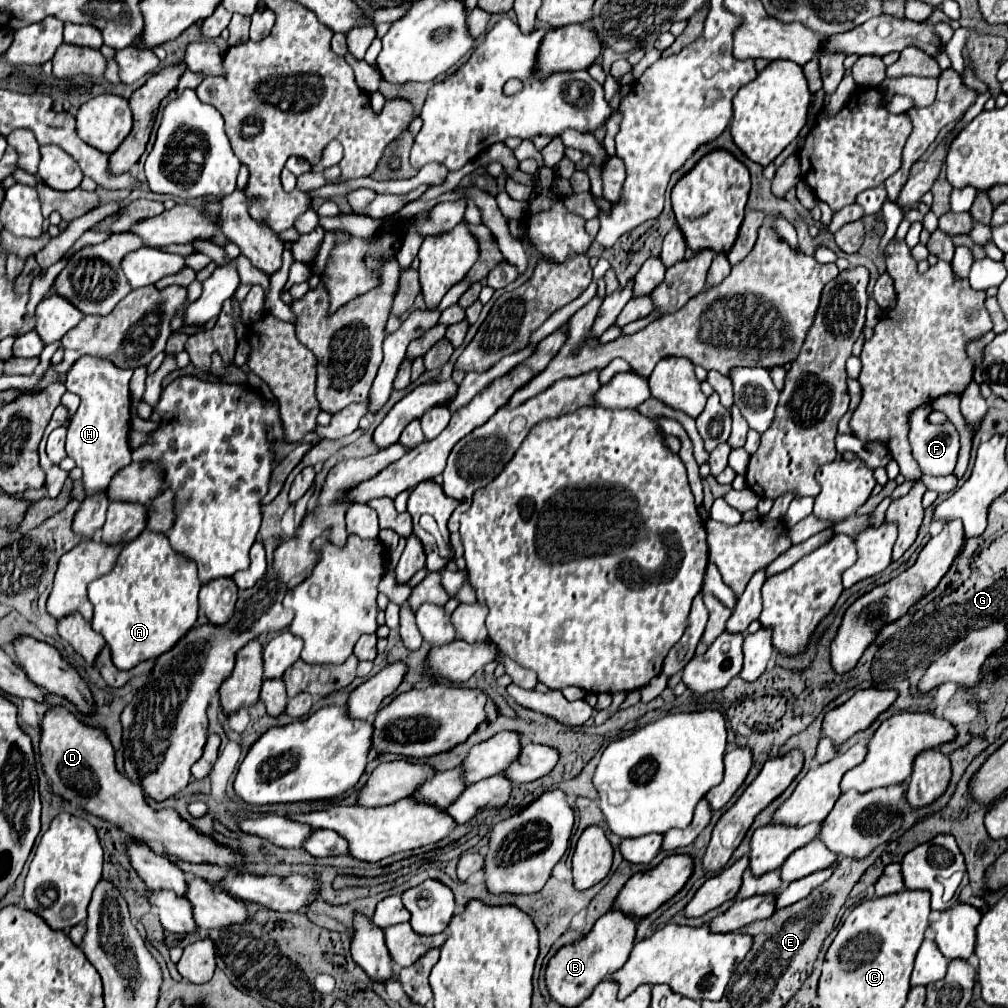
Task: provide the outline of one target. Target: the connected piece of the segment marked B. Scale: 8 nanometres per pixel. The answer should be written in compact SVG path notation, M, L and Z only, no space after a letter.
M613 909L607 911L603 917L599 917L595 921L595 925L591 927L591 931L587 935L579 937L577 941L569 943L569 945L563 945L551 957L551 961L545 969L545 983L547 983L551 999L563 1007L579 1005L579 1001L583 1001L591 995L591 989L595 989L595 985L599 981L603 981L605 977L615 973L615 969L619 969L627 961L627 957L633 949L633 939L635 939L633 919L629 919L621 911L613 911Z

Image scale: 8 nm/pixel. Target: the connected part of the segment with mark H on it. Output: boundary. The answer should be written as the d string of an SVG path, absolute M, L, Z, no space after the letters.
M81 357L71 365L71 371L67 371L67 389L81 397L81 405L67 427L67 455L83 469L87 495L105 491L115 471L131 463L131 375L133 369L119 369L105 357Z

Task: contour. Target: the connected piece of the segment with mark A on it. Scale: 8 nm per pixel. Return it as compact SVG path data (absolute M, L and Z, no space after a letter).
M145 529L121 549L113 571L89 585L89 601L95 607L91 625L105 637L113 663L131 669L143 659L157 659L169 651L195 625L199 589L195 561L183 561L163 533Z

